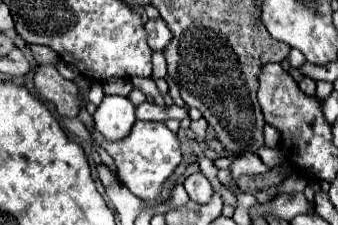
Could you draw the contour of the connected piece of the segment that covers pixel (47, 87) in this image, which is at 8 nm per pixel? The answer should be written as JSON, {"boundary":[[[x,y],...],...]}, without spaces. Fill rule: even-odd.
{"boundary":[[[38,65],[34,87],[42,99],[52,103],[62,117],[76,117],[82,97],[74,81],[64,79],[54,65]]]}

